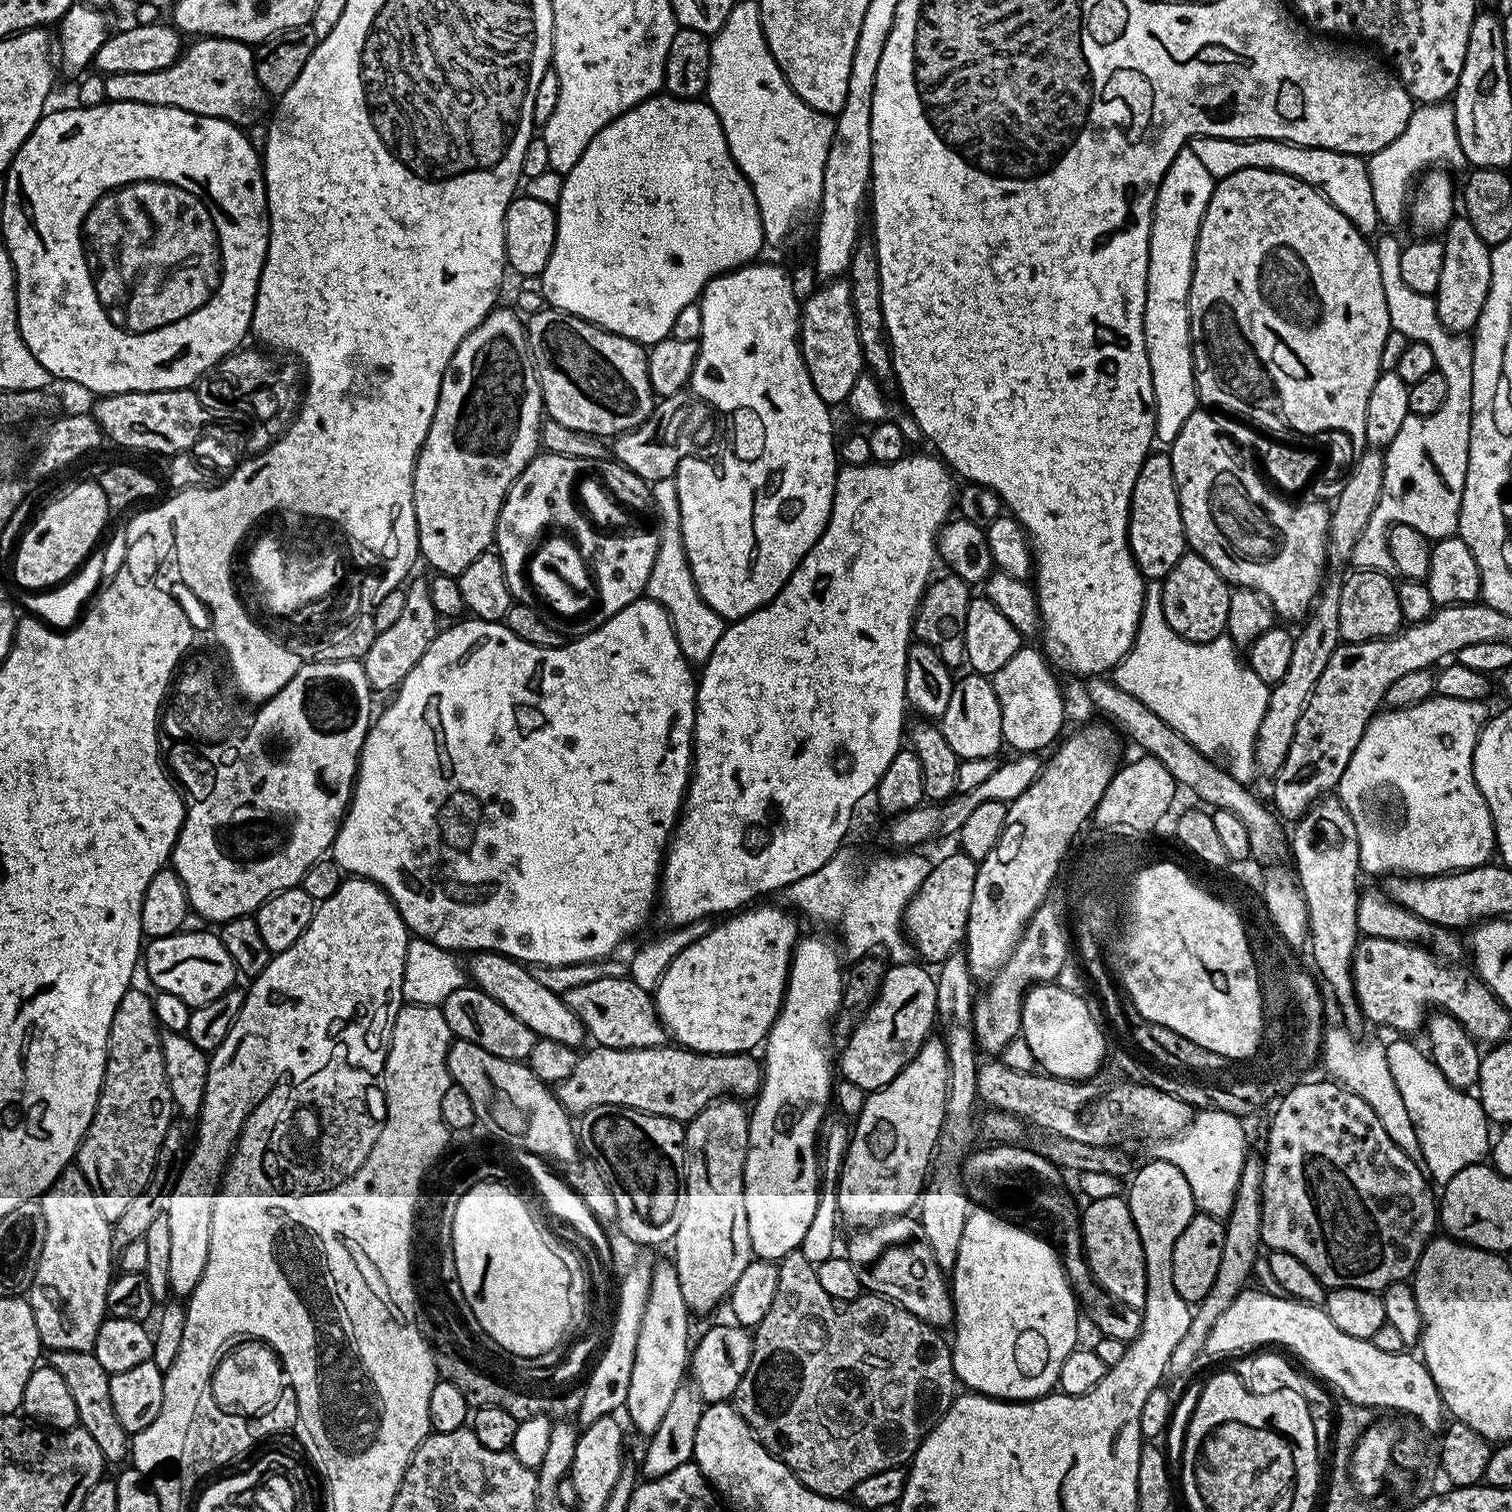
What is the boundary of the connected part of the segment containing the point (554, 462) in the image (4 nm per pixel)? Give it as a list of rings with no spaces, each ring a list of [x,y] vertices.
[[[544,452],[537,454],[526,466],[526,470],[512,484],[511,490],[503,502],[503,508],[499,512],[494,548],[503,564],[507,588],[511,592],[513,601],[517,603],[531,601],[532,592],[526,581],[526,567],[542,528],[548,525],[548,520],[558,522],[558,526],[562,526],[566,530],[576,528],[576,532],[580,532],[580,544],[584,544],[584,552],[588,552],[588,556],[592,556],[592,560],[596,560],[596,568],[602,566],[605,570],[624,568],[624,572],[620,572],[620,576],[611,576],[610,582],[606,586],[606,594],[610,597],[610,602],[614,602],[616,612],[627,606],[624,596],[628,596],[629,604],[641,599],[647,591],[650,570],[653,569],[660,541],[659,531],[644,532],[641,534],[640,540],[636,540],[636,536],[632,532],[612,532],[608,536],[606,525],[591,524],[580,512],[585,512],[588,516],[594,515],[600,508],[599,502],[592,500],[592,496],[588,492],[572,493],[575,480],[579,478],[580,472],[586,471],[587,468],[590,468],[589,461],[582,458],[565,458],[562,455],[550,455]]]

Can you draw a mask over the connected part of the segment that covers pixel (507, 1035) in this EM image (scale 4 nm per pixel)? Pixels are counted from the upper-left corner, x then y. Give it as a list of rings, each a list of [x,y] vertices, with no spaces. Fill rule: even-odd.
[[[463,986],[454,990],[442,1005],[446,1018],[446,1026],[450,1026],[453,1037],[457,1040],[474,1042],[474,1046],[482,1046],[482,1050],[490,1050],[490,1054],[498,1054],[498,1058],[527,1061],[530,1050],[534,1050],[534,1042],[538,1038],[530,1026],[525,1026],[502,1002],[494,1002],[490,994],[486,994],[475,986]]]

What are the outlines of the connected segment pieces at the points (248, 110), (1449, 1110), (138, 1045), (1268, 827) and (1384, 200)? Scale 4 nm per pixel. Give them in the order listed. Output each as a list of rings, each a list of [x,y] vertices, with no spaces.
[[[200,38],[170,65],[153,72],[127,72],[104,76],[106,97],[114,102],[142,102],[170,106],[225,120],[237,126],[256,124],[264,116],[266,93],[256,77],[253,49],[241,40]]]
[[[1396,1038],[1392,1045],[1387,1045],[1390,1074],[1394,1074],[1394,1086],[1398,1086],[1402,1102],[1406,1102],[1410,1122],[1414,1122],[1424,1159],[1423,1167],[1437,1185],[1443,1186],[1454,1178],[1454,1174],[1458,1174],[1458,1170],[1479,1164],[1489,1155],[1490,1121],[1475,1095],[1450,1086],[1450,1082],[1442,1078],[1442,1070],[1438,1070],[1436,1063],[1425,1053],[1423,1056],[1408,1040],[1411,1039]]]
[[[129,987],[128,992],[122,994],[122,1002],[118,1002],[118,1010],[114,1010],[114,1022],[110,1022],[108,1035],[104,1087],[100,1090],[94,1118],[86,1134],[80,1139],[80,1147],[74,1157],[84,1175],[84,1183],[94,1194],[94,1202],[98,1202],[98,1210],[102,1210],[102,1218],[109,1222],[117,1220],[126,1210],[126,1205],[146,1186],[154,1170],[158,1146],[162,1146],[162,1138],[166,1138],[168,1129],[174,1124],[174,1105],[166,1082],[166,1070],[160,1049],[161,1035],[158,1033],[156,1015],[152,1009],[153,997],[147,996],[142,989],[136,987]]]
[[[1102,676],[1089,677],[1085,684],[1087,684],[1086,692],[1089,700],[1105,715],[1103,717],[1118,728],[1120,726],[1124,729],[1127,736],[1142,748],[1140,750],[1143,753],[1160,759],[1181,789],[1189,788],[1198,799],[1212,804],[1213,809],[1225,808],[1230,810],[1230,814],[1238,814],[1238,818],[1242,818],[1253,857],[1280,856],[1283,852],[1285,855],[1290,844],[1286,828],[1284,832],[1283,826],[1285,825],[1277,819],[1273,809],[1267,803],[1264,805],[1262,801],[1255,800],[1248,793],[1249,789],[1232,777],[1231,771],[1218,768],[1213,759],[1198,751],[1192,743],[1186,742],[1172,727],[1162,722],[1153,711],[1143,706],[1132,695],[1126,694],[1111,679]]]
[[[1440,101],[1436,104],[1417,105],[1410,116],[1406,130],[1389,146],[1373,152],[1367,159],[1371,190],[1378,208],[1381,221],[1396,224],[1408,210],[1413,182],[1426,169],[1442,166],[1444,162],[1454,168],[1465,167],[1467,160],[1458,142],[1457,123],[1454,122],[1454,110],[1451,103]]]

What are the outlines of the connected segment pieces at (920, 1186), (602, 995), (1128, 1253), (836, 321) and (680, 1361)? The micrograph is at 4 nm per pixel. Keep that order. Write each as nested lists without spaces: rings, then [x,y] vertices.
[[[943,1039],[925,1040],[924,1045],[916,1051],[916,1057],[886,1087],[869,1091],[865,1096],[868,1097],[860,1108],[860,1117],[851,1129],[848,1155],[842,1166],[837,1190],[839,1219],[845,1225],[868,1226],[890,1216],[911,1213],[917,1207],[930,1172],[930,1161],[938,1148],[948,1101],[948,1059]]]
[[[600,976],[597,980],[588,980],[585,984],[576,984],[569,992],[563,993],[566,1006],[580,1016],[584,1031],[589,1037],[596,1039],[601,1048],[658,1048],[665,1043],[666,1029],[660,1023],[660,1015],[656,1012],[656,1001],[653,993],[638,986],[632,979],[623,976]]]
[[[1123,1195],[1088,1200],[1079,1213],[1080,1232],[1084,1235],[1084,1256],[1092,1278],[1125,1308],[1143,1309],[1146,1298],[1146,1266],[1142,1258],[1142,1242]]]
[[[841,278],[820,287],[824,288],[818,289],[802,304],[800,352],[804,356],[804,365],[810,374],[810,382],[814,382],[814,390],[818,390],[818,398],[825,400],[829,406],[843,405],[866,368],[862,346],[859,344],[859,332],[856,329],[856,313],[852,309],[852,286],[847,279]]]
[[[657,1263],[650,1282],[649,1298],[638,1334],[637,1356],[634,1358],[626,1413],[644,1438],[658,1430],[674,1394],[685,1383],[690,1368],[690,1340],[688,1344],[690,1313],[678,1286],[675,1263]]]

